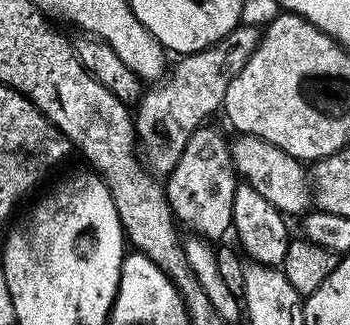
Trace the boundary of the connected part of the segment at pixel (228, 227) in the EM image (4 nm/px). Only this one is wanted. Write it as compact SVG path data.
M202 125L192 133L176 167L165 179L167 200L176 220L184 228L192 227L196 236L208 241L219 241L215 239L232 230L236 186L237 172L231 160L228 136L209 125Z

